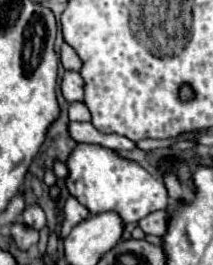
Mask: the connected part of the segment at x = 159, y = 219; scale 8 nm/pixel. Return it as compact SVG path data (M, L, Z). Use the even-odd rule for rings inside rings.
M167 210L151 212L151 214L145 216L143 220L139 220L139 228L141 228L145 234L165 236L165 220L169 220L169 212L167 212Z

